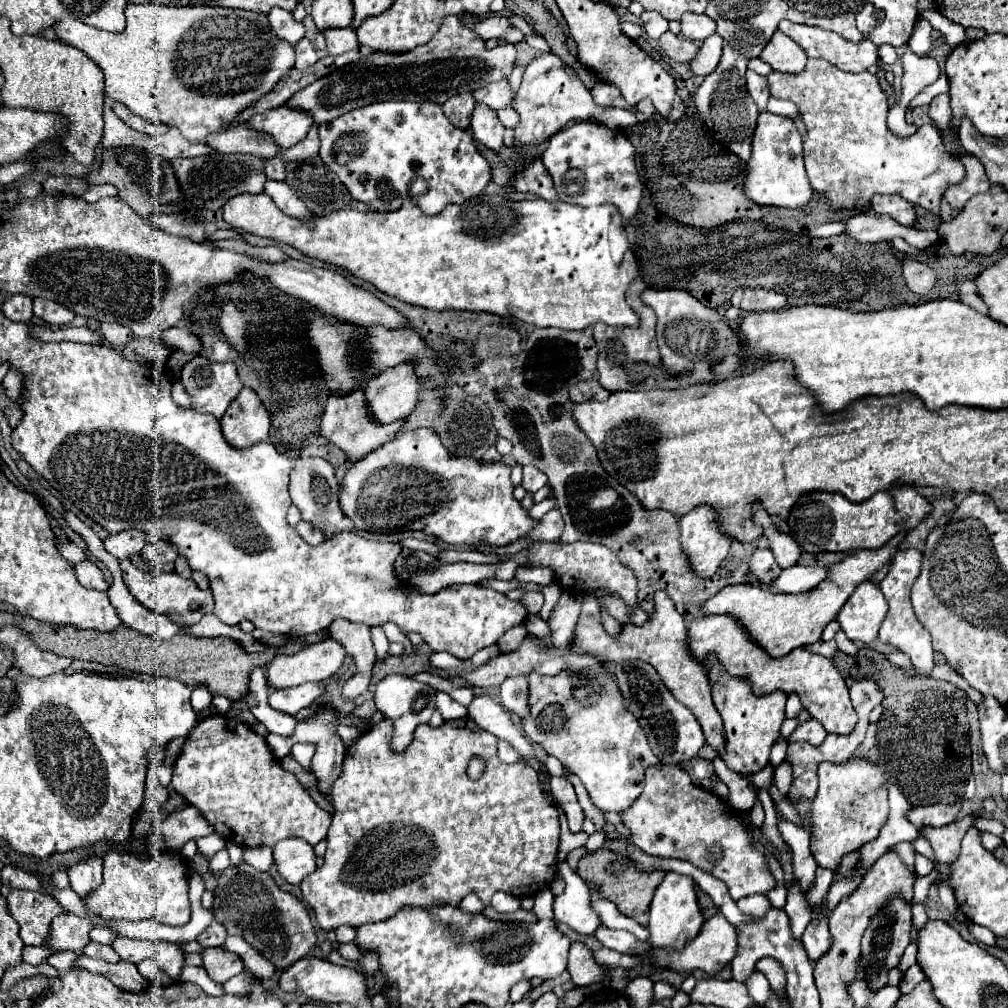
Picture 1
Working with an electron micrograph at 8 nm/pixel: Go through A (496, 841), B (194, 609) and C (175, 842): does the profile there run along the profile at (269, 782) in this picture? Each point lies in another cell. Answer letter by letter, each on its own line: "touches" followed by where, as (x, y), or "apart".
A: touches (330, 825)
B: apart
C: touches (203, 815)

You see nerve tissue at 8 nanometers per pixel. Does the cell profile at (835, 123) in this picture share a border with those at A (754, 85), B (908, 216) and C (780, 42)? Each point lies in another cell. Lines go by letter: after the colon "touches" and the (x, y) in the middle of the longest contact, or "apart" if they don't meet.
A: touches (768, 88)
B: touches (891, 194)
C: touches (792, 72)

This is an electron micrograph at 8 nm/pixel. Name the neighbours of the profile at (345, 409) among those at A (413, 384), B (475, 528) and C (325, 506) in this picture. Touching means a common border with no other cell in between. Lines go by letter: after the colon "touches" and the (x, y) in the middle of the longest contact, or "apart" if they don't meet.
A: touches (372, 415)
B: touches (363, 456)
C: touches (336, 480)

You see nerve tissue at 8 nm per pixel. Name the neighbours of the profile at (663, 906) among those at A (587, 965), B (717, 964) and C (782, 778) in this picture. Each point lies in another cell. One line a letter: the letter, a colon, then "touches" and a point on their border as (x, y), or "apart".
A: apart
B: touches (682, 947)
C: apart

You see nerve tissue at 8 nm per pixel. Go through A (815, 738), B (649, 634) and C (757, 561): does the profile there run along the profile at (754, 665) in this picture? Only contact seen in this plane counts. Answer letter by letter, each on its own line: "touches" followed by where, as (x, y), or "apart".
A: touches (820, 724)
B: touches (688, 646)
C: apart

